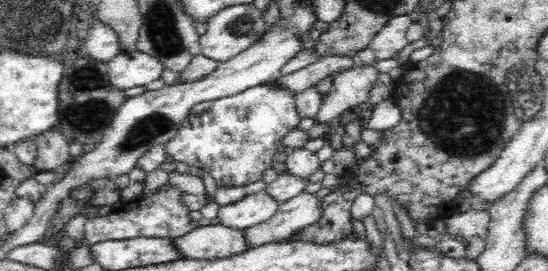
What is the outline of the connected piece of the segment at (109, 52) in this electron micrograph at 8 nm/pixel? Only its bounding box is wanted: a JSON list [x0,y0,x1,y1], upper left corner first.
[85,20,121,62]

